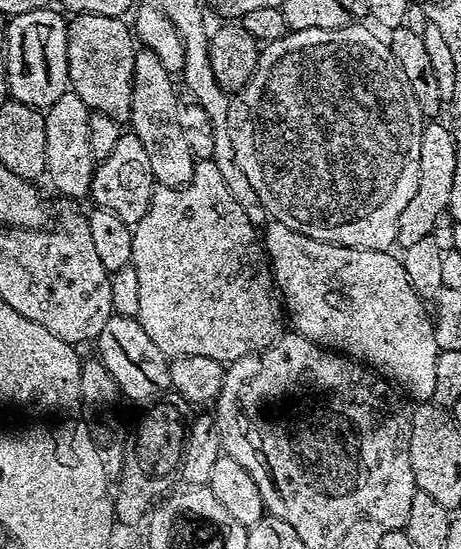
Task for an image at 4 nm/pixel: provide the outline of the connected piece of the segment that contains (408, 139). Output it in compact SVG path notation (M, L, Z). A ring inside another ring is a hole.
M351 22L346 28L333 30L288 31L287 35L279 40L270 41L260 51L257 70L253 78L249 78L249 82L241 91L234 93L229 110L229 134L233 138L233 150L237 162L245 173L245 178L249 178L253 190L257 190L257 198L263 204L264 213L270 219L285 222L285 226L309 238L317 238L330 244L386 252L395 244L401 210L409 206L409 198L417 190L421 134L425 117L421 114L421 110L417 110L413 90L409 90L406 82L403 81L390 47L384 41L382 44L369 29L362 28L363 26L362 23Z

